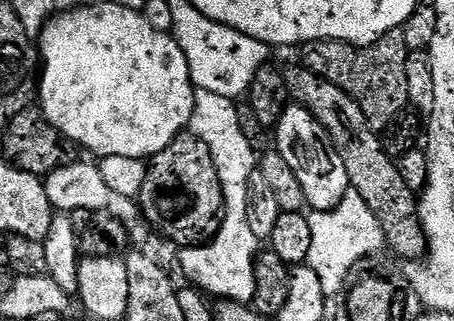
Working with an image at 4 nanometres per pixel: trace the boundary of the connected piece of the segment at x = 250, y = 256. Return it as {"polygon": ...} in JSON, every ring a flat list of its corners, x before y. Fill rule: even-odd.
{"polygon":[[195,89,193,112,187,128,190,135,201,138,209,146,221,182,224,209,220,228,211,243,185,246,178,252,179,266,188,283,206,295,248,305,256,292,253,266,261,248,261,242,249,227,247,210,248,182,257,168,257,152,243,130,234,104,232,97]]}

